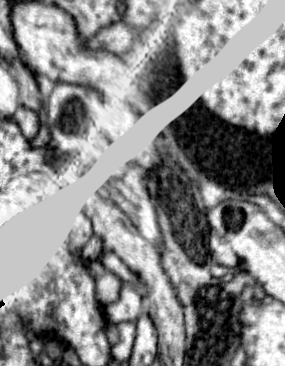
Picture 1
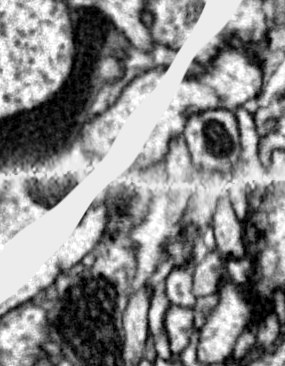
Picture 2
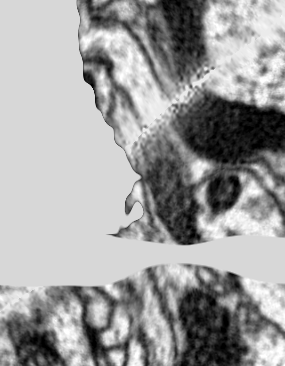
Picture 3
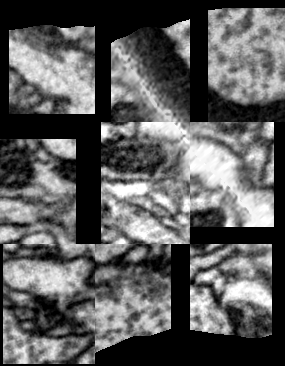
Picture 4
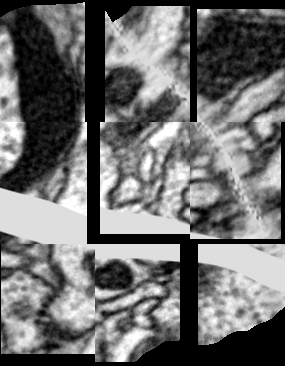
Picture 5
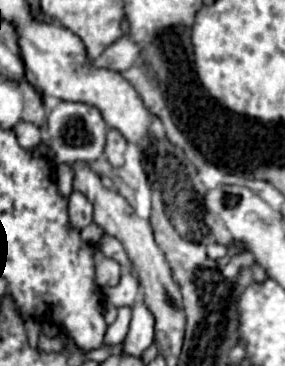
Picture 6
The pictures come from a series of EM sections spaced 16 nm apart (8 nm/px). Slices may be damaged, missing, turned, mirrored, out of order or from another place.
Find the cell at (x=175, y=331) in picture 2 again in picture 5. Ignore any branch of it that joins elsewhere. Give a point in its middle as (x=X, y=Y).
(x=265, y=126)

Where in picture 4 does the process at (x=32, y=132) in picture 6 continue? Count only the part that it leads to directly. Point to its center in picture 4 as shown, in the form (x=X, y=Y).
(x=213, y=278)

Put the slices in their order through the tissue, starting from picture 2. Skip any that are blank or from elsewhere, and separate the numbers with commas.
2, 5, 4, 3, 1, 6

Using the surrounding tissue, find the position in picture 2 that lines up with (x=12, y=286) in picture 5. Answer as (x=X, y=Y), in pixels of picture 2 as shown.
(x=168, y=19)

